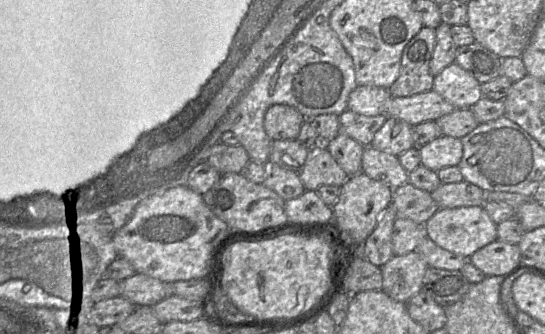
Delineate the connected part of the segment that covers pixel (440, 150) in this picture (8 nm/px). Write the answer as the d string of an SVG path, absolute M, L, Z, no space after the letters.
M441 135L419 147L421 165L439 171L445 167L458 166L463 156L463 145L459 138Z

